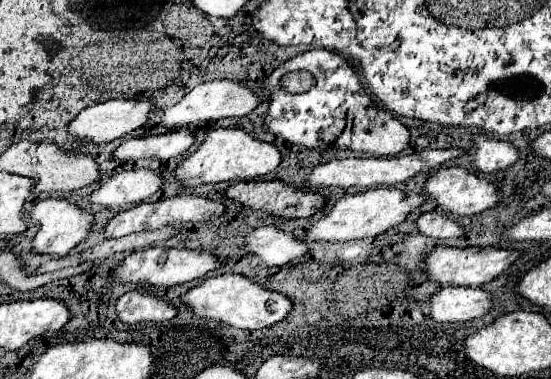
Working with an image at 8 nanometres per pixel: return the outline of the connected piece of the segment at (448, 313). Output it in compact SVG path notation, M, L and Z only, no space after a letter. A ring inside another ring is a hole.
M441 286L429 300L429 318L437 322L467 322L487 314L491 294L481 288Z

